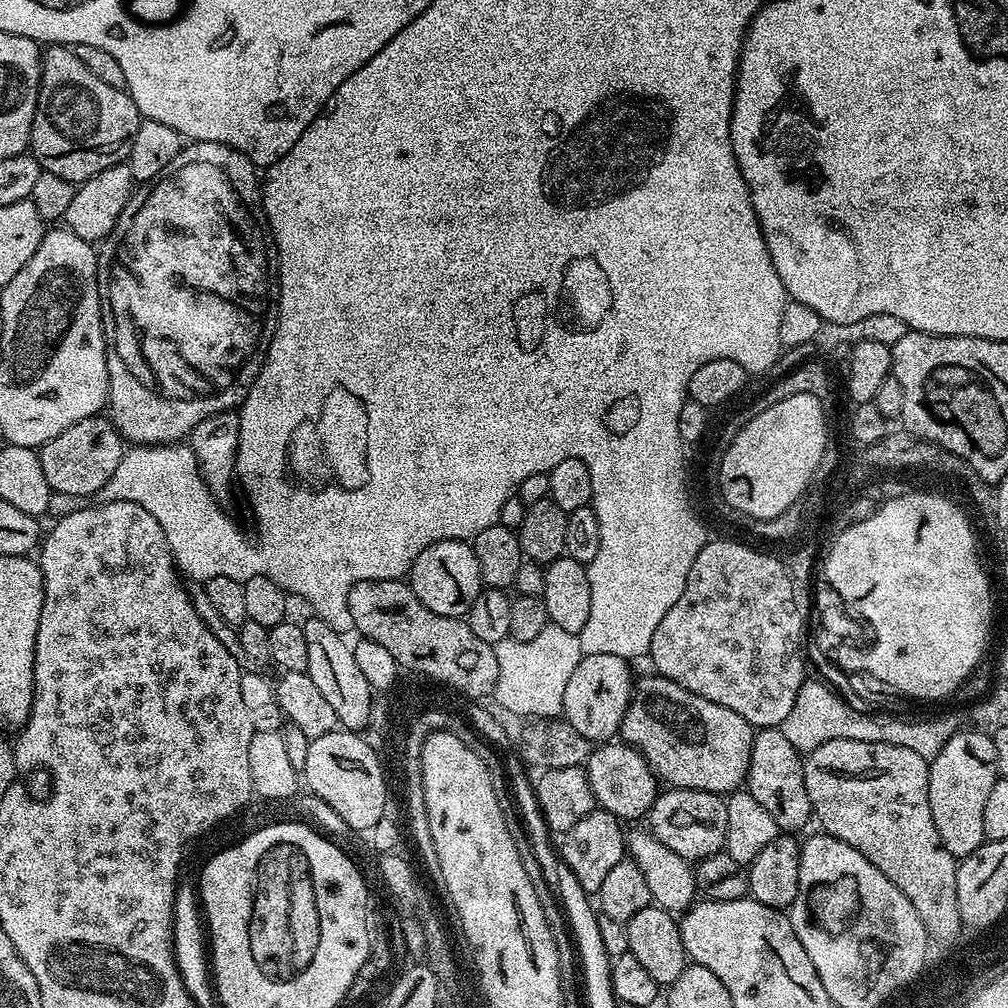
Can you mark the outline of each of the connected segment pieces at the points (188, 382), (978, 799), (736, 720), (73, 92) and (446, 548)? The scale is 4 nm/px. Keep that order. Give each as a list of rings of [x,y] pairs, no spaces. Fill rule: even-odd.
[[[198,140],[195,142],[188,142],[180,149],[180,153],[174,158],[174,162],[170,162],[170,166],[166,166],[166,170],[161,172],[155,180],[151,181],[147,186],[135,193],[134,202],[128,203],[126,210],[122,210],[122,214],[118,218],[118,222],[114,226],[114,230],[106,237],[105,240],[99,245],[98,255],[96,257],[96,265],[98,266],[98,274],[96,275],[96,281],[98,282],[98,294],[100,295],[100,309],[102,310],[102,322],[104,323],[104,337],[108,343],[108,402],[106,405],[107,411],[110,413],[110,419],[113,426],[120,432],[125,441],[131,442],[136,446],[172,446],[180,440],[187,437],[194,430],[194,426],[198,426],[198,422],[202,422],[202,418],[210,418],[210,414],[218,414],[219,412],[231,412],[239,409],[240,405],[244,403],[248,388],[254,382],[254,378],[258,374],[258,370],[264,364],[264,356],[268,352],[268,347],[272,341],[272,334],[276,331],[276,306],[278,303],[278,278],[254,278],[254,284],[208,284],[208,288],[202,284],[198,284],[198,278],[196,274],[184,274],[184,268],[182,266],[182,250],[176,250],[178,244],[184,246],[190,246],[190,238],[192,236],[272,236],[271,230],[268,228],[268,219],[264,213],[264,198],[262,195],[262,180],[258,175],[258,169],[256,165],[250,163],[241,152],[234,150],[230,146],[225,144],[219,144],[218,142],[206,142],[205,140]]]
[[[973,731],[953,732],[946,746],[938,750],[928,766],[930,814],[934,814],[934,826],[938,826],[938,838],[942,838],[942,846],[946,846],[946,850],[957,858],[974,854],[974,850],[984,844],[982,821],[986,797],[998,779],[998,754],[994,750],[991,735],[987,731]]]
[[[649,674],[635,681],[632,689],[632,701],[620,723],[619,735],[623,743],[631,744],[646,758],[648,765],[665,785],[673,788],[693,788],[707,792],[731,794],[748,779],[750,750],[754,729],[726,706],[718,706],[682,686],[670,682],[665,676]]]
[[[53,44],[43,49],[40,61],[40,93],[28,139],[30,154],[38,161],[43,171],[58,174],[58,178],[66,178],[66,182],[79,186],[94,178],[94,174],[102,174],[102,170],[110,166],[125,163],[130,154],[134,134],[138,134],[141,119],[138,106],[127,91],[106,86],[106,82],[101,82],[77,58],[71,47]]]
[[[439,540],[412,563],[410,583],[414,594],[426,606],[426,610],[434,610],[434,614],[467,617],[474,598],[478,598],[482,581],[478,570],[478,558],[474,554],[471,543],[462,540]]]

